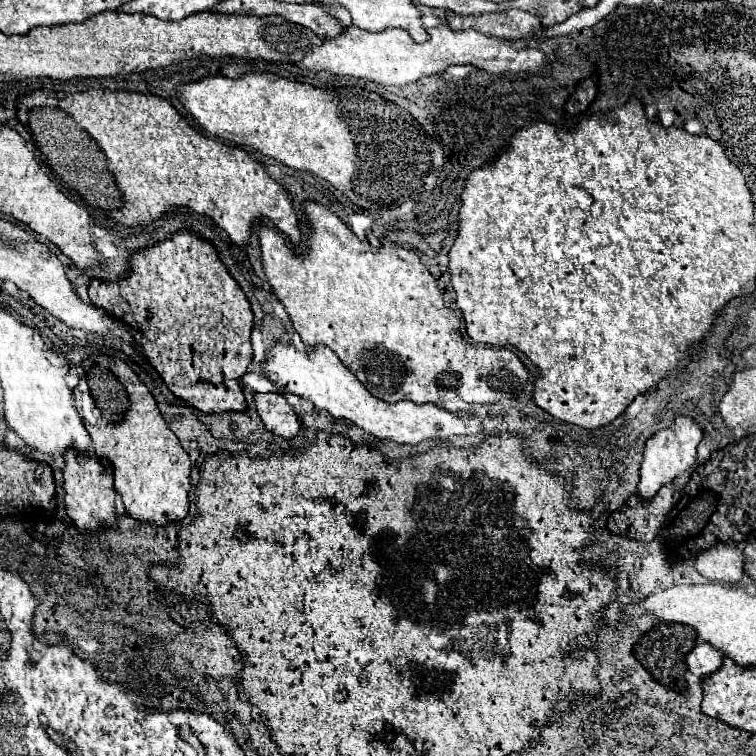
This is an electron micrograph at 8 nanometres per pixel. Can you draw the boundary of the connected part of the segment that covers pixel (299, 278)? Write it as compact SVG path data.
M307 202L305 212L311 222L311 234L307 254L303 256L297 256L287 248L287 242L275 230L263 226L259 232L263 268L271 292L285 306L305 346L329 346L363 386L385 402L413 400L415 404L425 404L447 402L457 396L465 402L489 404L515 396L525 388L529 376L517 354L503 348L465 342L467 338L461 332L461 320L443 304L437 280L421 264L415 252L405 250L399 244L373 248L369 242L361 242L351 228L317 202Z

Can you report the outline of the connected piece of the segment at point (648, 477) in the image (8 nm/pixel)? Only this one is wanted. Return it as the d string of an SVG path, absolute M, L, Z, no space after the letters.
M677 416L675 424L671 428L661 430L655 436L651 436L645 444L645 458L643 458L641 470L639 470L641 480L637 484L637 496L641 500L649 500L659 492L661 486L665 486L667 482L673 482L673 478L687 472L695 464L697 444L701 442L701 438L703 438L703 432L701 432L699 424L695 424L687 416Z

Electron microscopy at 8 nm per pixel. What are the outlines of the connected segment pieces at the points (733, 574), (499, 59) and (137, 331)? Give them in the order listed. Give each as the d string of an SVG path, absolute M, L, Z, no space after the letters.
M715 546L705 554L695 558L697 572L707 580L721 580L721 582L739 582L743 578L743 554L737 546Z
M349 26L345 34L323 42L319 48L309 52L297 62L299 68L309 72L331 72L335 76L353 76L365 78L377 84L405 86L423 76L441 74L455 64L471 64L489 74L507 74L507 72L533 72L543 74L549 64L547 56L541 50L533 48L515 48L511 40L485 36L473 28L469 30L451 30L449 26L429 28L429 40L425 44L415 44L409 34L401 28L389 28L383 32L367 32L357 26Z
M181 230L173 234L171 240L135 252L131 274L127 278L119 282L91 280L89 298L111 318L117 318L129 326L137 350L159 372L177 400L197 408L203 414L247 410L241 378L249 372L249 364L253 360L253 312L243 290L229 276L209 242L199 240L187 230Z

